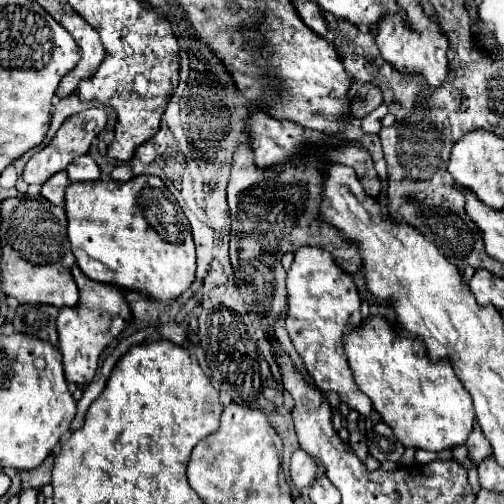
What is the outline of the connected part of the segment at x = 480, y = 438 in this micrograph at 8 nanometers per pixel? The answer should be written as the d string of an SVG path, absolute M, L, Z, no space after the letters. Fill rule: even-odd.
M474 423L474 429L472 429L472 433L468 435L468 455L470 455L470 459L478 465L478 463L480 463L482 459L486 459L490 453L492 453L492 447L490 447L488 439L484 437L480 425Z

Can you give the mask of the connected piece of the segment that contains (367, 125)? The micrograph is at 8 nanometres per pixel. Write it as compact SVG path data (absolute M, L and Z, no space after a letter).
M380 105L378 109L374 109L370 115L366 115L364 119L362 119L362 131L366 131L366 133L378 133L380 131L380 121L382 121L382 117L388 113L388 109L384 107L384 105Z

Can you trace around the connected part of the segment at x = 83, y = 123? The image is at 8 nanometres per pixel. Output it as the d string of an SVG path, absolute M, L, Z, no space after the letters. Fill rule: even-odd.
M92 107L92 109L86 109L82 113L76 113L76 115L68 117L62 123L62 127L58 129L58 133L54 135L54 139L44 149L36 151L28 159L28 163L24 167L24 181L30 183L30 185L40 185L40 183L44 183L44 179L48 179L48 175L54 175L56 171L66 169L72 163L72 159L76 159L80 155L86 155L88 149L90 149L92 139L104 129L106 121L108 121L108 115L102 107Z

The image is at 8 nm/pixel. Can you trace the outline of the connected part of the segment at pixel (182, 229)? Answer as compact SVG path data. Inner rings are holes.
M136 175L124 183L104 177L96 181L70 183L64 195L64 209L68 217L70 247L76 255L78 267L90 279L112 283L128 291L142 291L158 301L172 301L180 297L194 281L196 255L190 223L180 209L176 197L168 191L160 177Z

